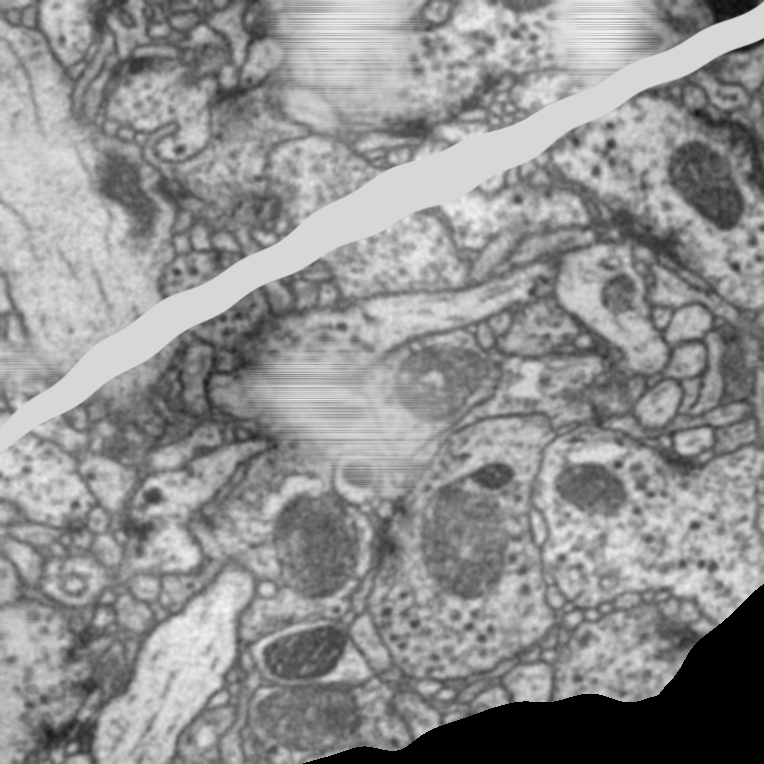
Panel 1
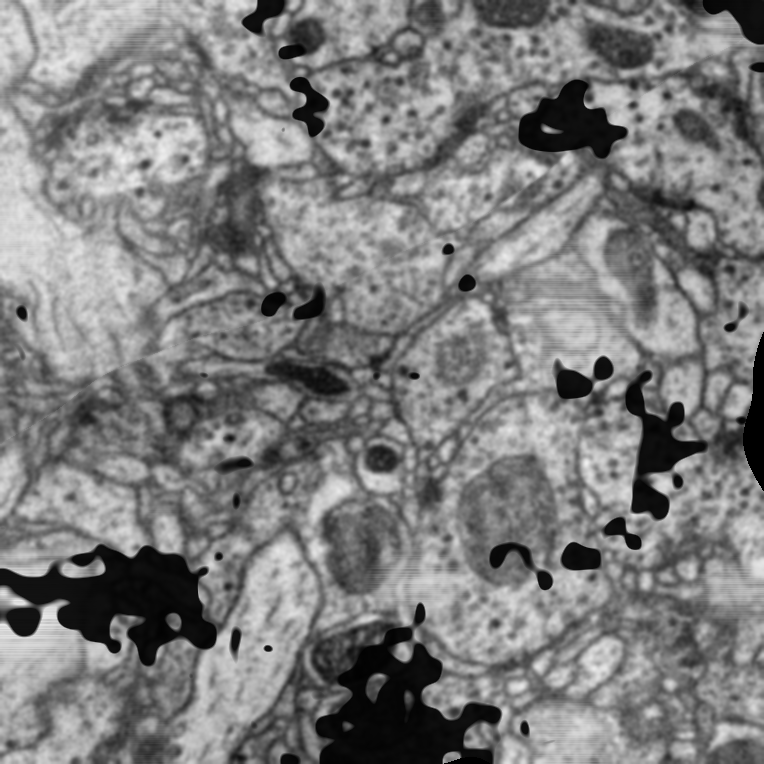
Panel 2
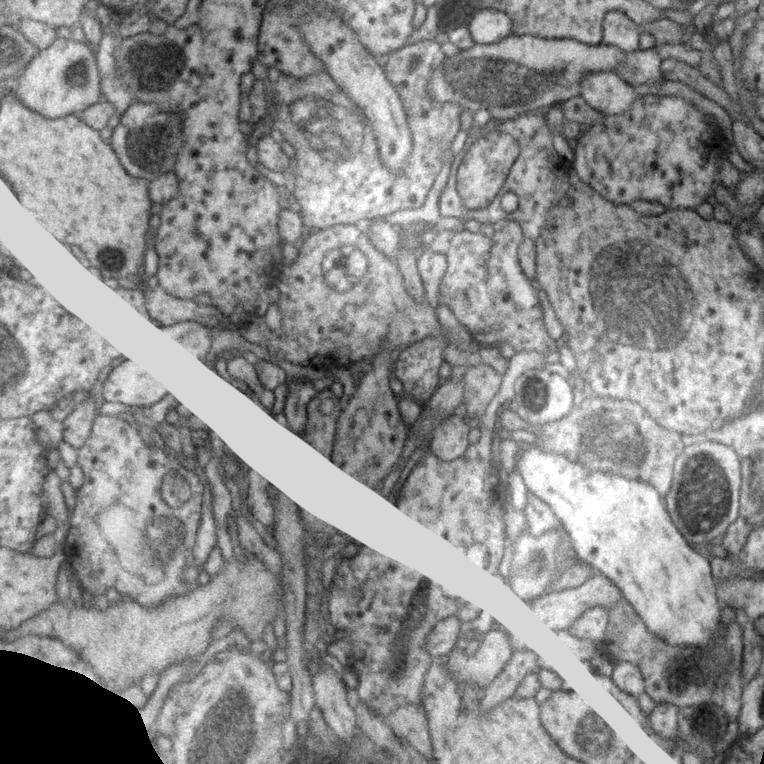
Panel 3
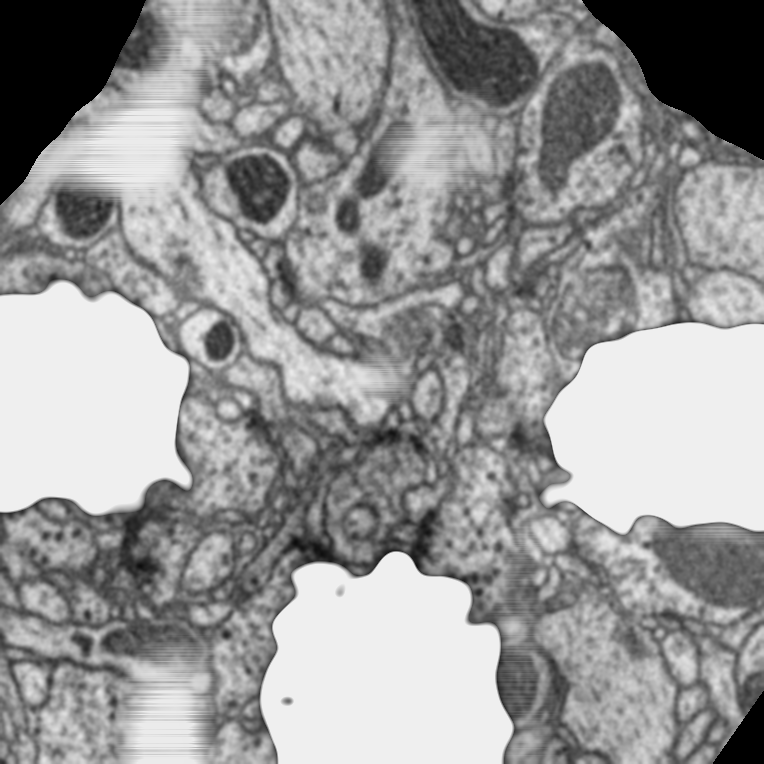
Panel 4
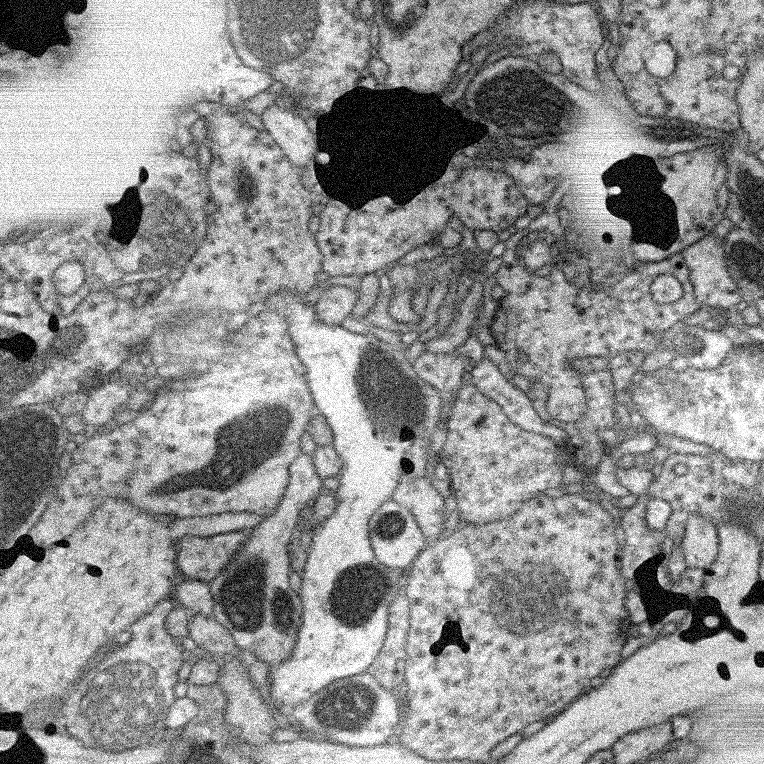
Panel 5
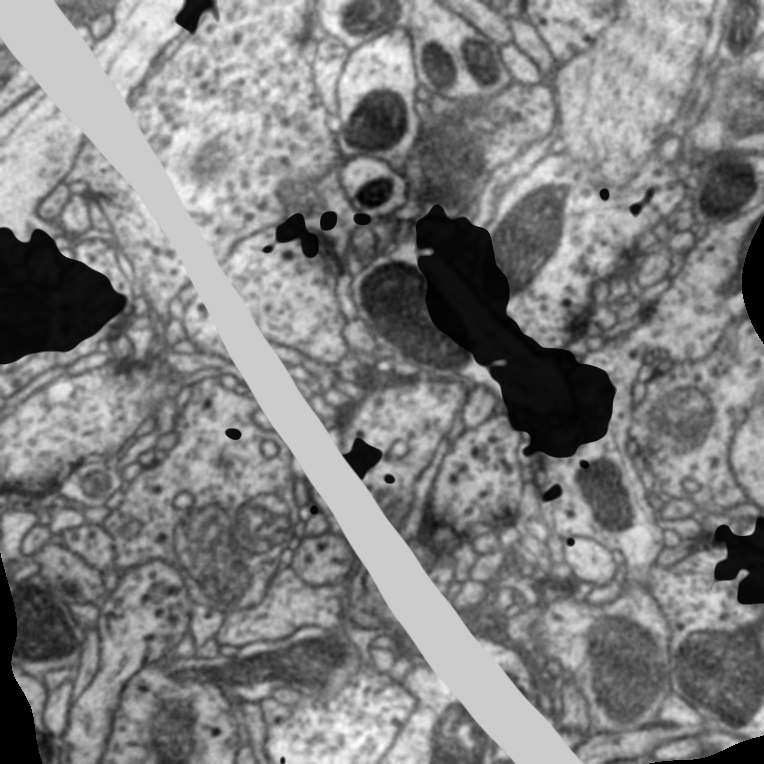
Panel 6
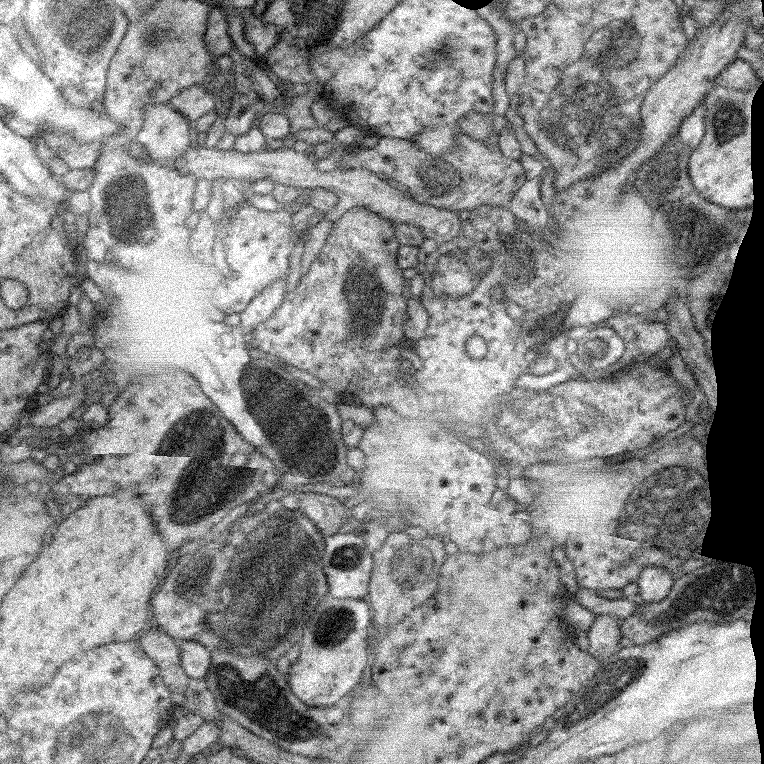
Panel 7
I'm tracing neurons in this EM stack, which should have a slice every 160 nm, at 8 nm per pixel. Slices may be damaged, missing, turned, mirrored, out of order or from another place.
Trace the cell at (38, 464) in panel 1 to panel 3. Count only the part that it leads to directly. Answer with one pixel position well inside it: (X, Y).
(494, 651)

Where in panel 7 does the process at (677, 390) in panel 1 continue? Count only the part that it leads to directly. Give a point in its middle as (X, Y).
(655, 584)

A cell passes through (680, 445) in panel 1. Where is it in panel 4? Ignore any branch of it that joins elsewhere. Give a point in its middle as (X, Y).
(32, 677)

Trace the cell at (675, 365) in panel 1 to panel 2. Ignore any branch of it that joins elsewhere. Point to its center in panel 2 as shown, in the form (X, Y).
(695, 282)

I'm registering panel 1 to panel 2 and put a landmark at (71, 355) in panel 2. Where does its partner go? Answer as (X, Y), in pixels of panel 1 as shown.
(51, 288)

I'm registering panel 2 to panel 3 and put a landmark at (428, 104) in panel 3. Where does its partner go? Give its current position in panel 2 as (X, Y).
(591, 250)

